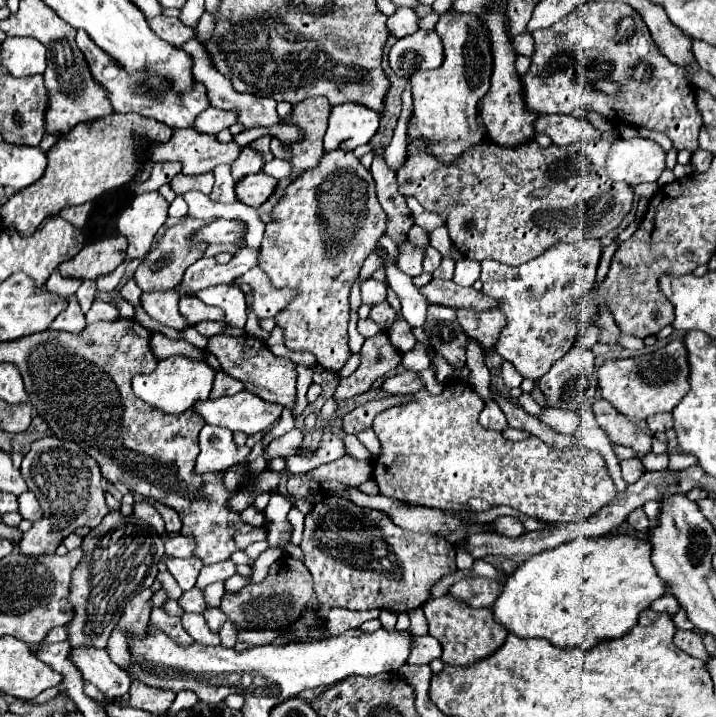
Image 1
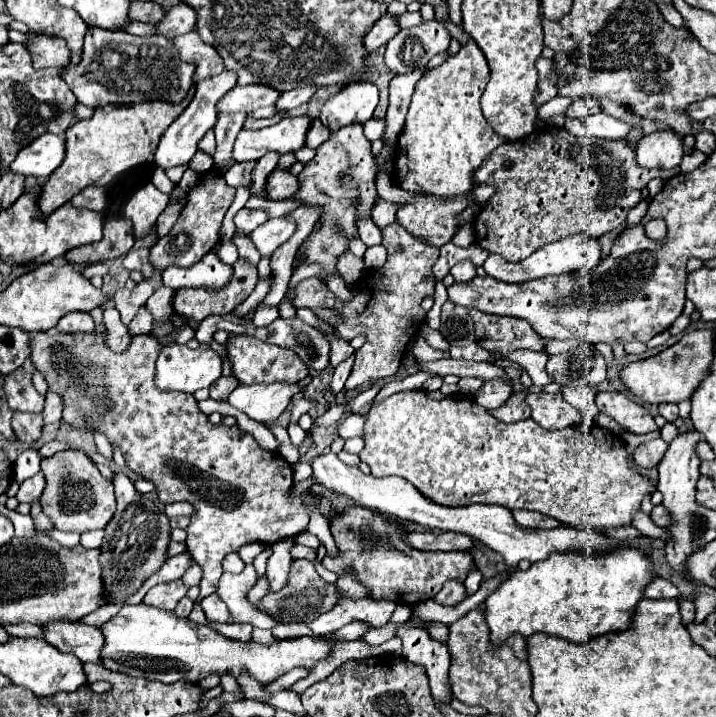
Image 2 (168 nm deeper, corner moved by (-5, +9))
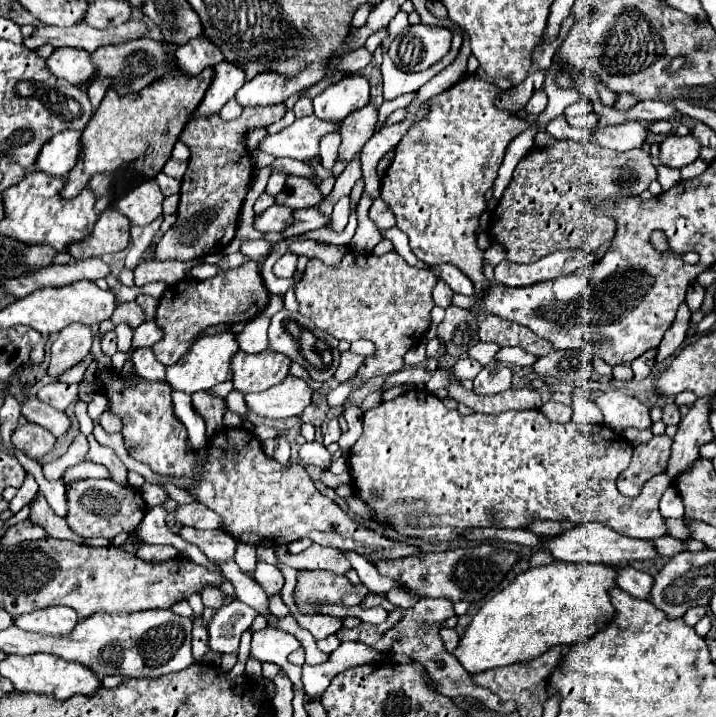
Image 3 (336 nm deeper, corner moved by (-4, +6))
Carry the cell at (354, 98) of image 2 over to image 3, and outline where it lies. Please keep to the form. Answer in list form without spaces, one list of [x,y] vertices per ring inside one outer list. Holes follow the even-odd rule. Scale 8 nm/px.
[[[343,76],[321,96],[313,98],[315,116],[341,124],[351,112],[369,104],[369,82],[363,76]]]

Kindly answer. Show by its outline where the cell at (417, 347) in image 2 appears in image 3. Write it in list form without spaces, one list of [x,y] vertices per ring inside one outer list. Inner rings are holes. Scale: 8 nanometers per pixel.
[[[459,358],[453,364],[453,372],[459,380],[473,380],[481,372],[481,364],[477,360],[471,360],[471,358]]]

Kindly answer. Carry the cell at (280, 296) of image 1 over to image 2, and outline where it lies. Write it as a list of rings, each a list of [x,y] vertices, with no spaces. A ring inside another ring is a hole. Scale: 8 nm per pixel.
[[[397,222],[384,227],[382,230],[384,247],[388,249],[388,259],[382,269],[366,271],[362,279],[356,283],[354,299],[342,303],[322,281],[302,281],[296,287],[294,307],[312,309],[322,321],[332,323],[342,337],[366,335],[364,347],[354,353],[354,367],[344,385],[346,391],[356,389],[368,381],[378,381],[384,377],[392,377],[402,359],[406,357],[412,341],[418,337],[420,325],[426,319],[426,311],[420,307],[424,297],[434,295],[434,273],[432,267],[438,259],[438,249],[424,245],[414,239],[406,229]]]

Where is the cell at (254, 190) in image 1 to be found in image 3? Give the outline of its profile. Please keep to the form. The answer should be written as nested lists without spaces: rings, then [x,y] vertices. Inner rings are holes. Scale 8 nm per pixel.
[[[287,176],[285,190],[281,190],[275,196],[277,204],[289,206],[293,210],[315,206],[319,200],[321,200],[321,194],[319,194],[317,186],[309,178],[303,178],[303,176]]]

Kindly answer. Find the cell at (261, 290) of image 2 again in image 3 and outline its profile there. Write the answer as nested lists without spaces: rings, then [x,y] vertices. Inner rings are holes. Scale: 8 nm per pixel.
[[[287,252],[285,256],[281,256],[275,266],[273,266],[273,274],[281,278],[291,278],[295,272],[295,264],[297,264],[297,254]]]

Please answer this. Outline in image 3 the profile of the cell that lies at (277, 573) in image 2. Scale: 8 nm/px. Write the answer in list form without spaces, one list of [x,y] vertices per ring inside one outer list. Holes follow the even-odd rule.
[[[277,592],[277,594],[273,594],[273,596],[269,598],[269,610],[271,610],[271,614],[275,614],[275,616],[287,616],[287,614],[289,614],[289,608],[287,608],[285,602],[281,600],[281,592]]]

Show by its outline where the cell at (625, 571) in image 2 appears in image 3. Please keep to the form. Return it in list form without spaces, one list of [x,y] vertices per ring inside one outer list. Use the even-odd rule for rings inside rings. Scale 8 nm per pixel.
[[[553,560],[551,564],[529,568],[527,572],[515,576],[515,580],[507,588],[503,588],[499,594],[495,594],[481,606],[453,656],[457,656],[457,660],[469,674],[475,674],[489,668],[507,666],[513,662],[533,660],[535,656],[543,654],[547,648],[555,644],[569,646],[573,642],[589,638],[613,620],[615,608],[611,604],[609,590],[615,586],[617,586],[617,566],[609,564],[571,564]]]

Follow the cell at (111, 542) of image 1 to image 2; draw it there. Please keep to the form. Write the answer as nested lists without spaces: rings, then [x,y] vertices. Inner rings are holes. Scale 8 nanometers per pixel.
[[[114,473],[112,483],[116,489],[118,509],[104,529],[106,543],[102,545],[100,563],[102,577],[106,583],[106,595],[110,603],[120,605],[126,597],[134,595],[152,573],[162,567],[170,543],[170,523],[168,517],[154,505],[154,501],[134,489],[134,483],[126,473]]]

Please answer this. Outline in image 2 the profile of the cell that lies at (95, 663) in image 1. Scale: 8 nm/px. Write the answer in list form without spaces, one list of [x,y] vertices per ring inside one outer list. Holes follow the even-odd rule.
[[[72,619],[48,621],[44,625],[44,641],[62,653],[76,655],[82,663],[100,663],[98,655],[102,649],[102,633],[98,627]]]

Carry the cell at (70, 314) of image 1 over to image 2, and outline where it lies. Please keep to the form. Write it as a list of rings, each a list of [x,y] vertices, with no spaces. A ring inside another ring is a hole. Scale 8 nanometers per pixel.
[[[68,313],[66,317],[62,317],[56,325],[58,333],[90,333],[94,331],[94,321],[88,313]]]

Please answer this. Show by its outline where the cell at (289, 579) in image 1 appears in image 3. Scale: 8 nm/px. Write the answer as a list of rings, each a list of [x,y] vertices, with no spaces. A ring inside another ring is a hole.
[[[297,570],[297,586],[293,592],[295,604],[301,614],[319,614],[321,604],[357,606],[367,594],[367,588],[353,586],[345,576],[337,576],[327,570]]]

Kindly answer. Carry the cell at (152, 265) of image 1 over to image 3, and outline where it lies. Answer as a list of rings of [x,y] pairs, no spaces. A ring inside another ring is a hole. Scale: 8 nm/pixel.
[[[283,104],[253,106],[245,108],[243,114],[233,120],[233,124],[225,124],[219,116],[209,116],[209,120],[193,120],[183,128],[179,138],[187,146],[191,146],[191,158],[187,172],[181,180],[177,222],[159,240],[155,252],[157,260],[189,262],[207,254],[217,254],[227,248],[227,244],[235,238],[241,204],[253,178],[253,164],[249,152],[245,150],[243,134],[253,130],[255,126],[269,126],[281,120],[283,114]]]

